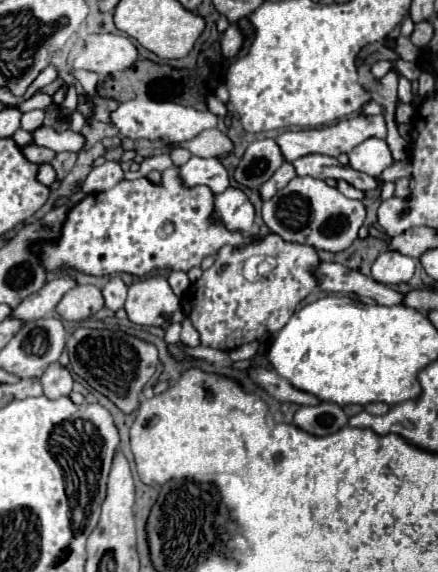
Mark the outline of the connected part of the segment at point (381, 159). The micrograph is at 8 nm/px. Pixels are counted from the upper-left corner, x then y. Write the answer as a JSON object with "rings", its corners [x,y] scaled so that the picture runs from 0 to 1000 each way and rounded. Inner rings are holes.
{"rings":[[[842,241],[829,252],[811,255],[811,262],[797,269],[797,290],[806,297],[833,301],[842,308],[865,308],[879,294],[897,287],[893,262],[879,245],[865,241]]]}

